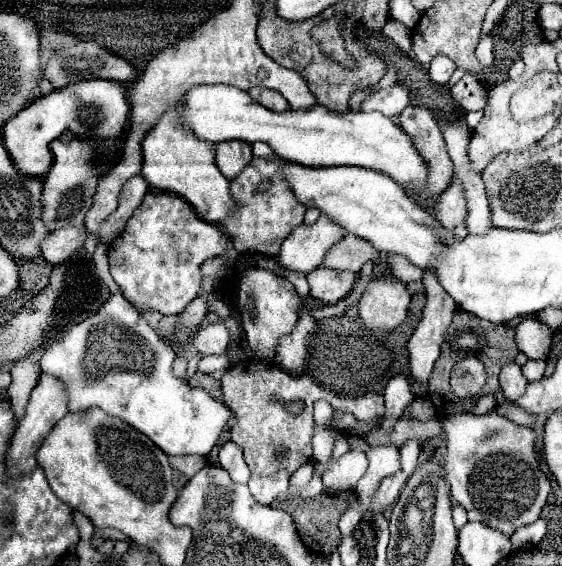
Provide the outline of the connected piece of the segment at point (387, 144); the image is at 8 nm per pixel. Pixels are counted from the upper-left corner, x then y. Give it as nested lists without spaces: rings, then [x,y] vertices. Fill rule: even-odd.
[[[216,84],[216,86],[194,86],[182,102],[178,122],[190,128],[196,138],[208,142],[244,140],[244,142],[266,142],[280,158],[304,164],[304,166],[362,166],[390,176],[402,188],[414,190],[416,194],[426,188],[428,164],[418,154],[410,136],[380,112],[332,112],[322,104],[308,110],[272,112],[262,104],[256,104],[248,92]]]

